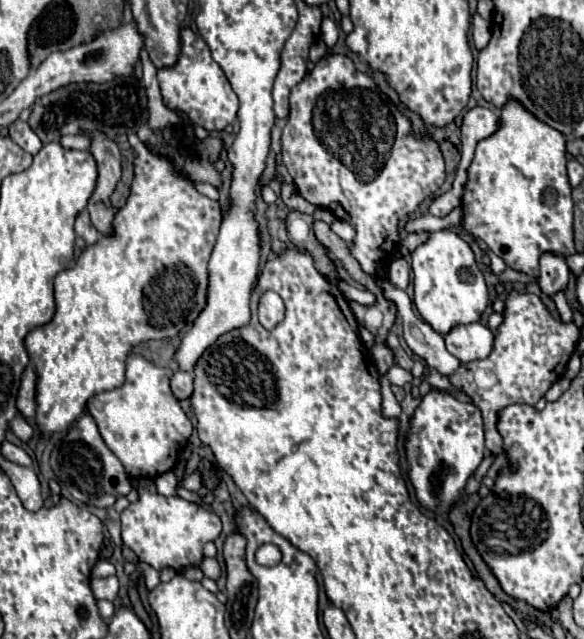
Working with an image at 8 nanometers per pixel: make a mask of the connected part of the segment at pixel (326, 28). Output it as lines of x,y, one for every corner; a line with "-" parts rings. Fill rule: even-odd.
324,19
322,21
322,39
324,39
324,43
328,45
328,47
334,47
334,43
338,41
338,27
336,27
336,23
332,21
332,19

